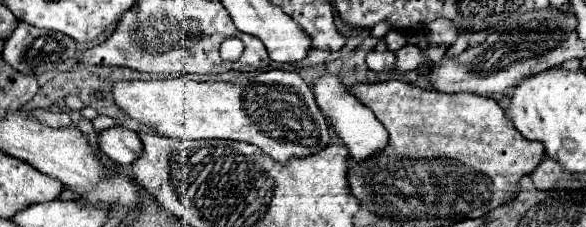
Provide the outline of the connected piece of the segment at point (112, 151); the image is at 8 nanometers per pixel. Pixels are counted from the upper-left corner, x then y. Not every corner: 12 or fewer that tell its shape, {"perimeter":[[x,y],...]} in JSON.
{"perimeter":[[125,127],[101,131],[97,145],[113,163],[129,167],[143,153]]}

